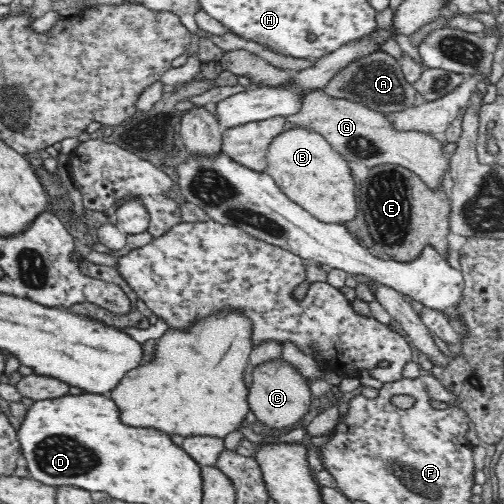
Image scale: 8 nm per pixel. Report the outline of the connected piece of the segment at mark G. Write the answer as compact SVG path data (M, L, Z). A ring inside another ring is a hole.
M322 89L302 92L302 104L296 114L286 119L289 125L305 127L316 132L342 155L350 164L363 164L368 169L378 164L400 165L415 172L430 188L448 183L449 156L442 152L444 146L438 136L422 132L397 132L381 111L346 98L332 97Z

